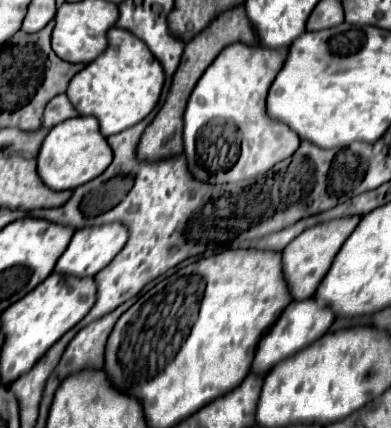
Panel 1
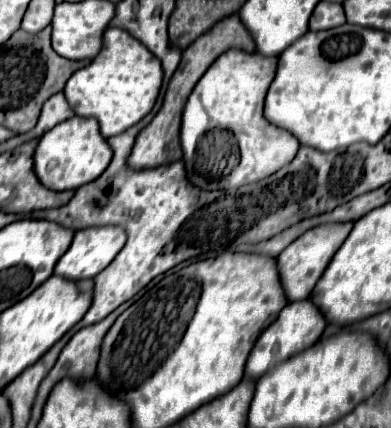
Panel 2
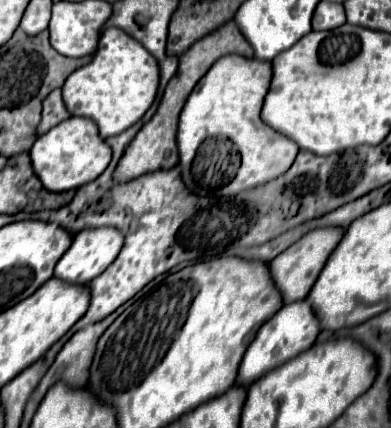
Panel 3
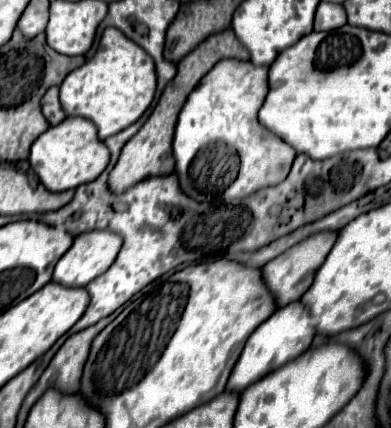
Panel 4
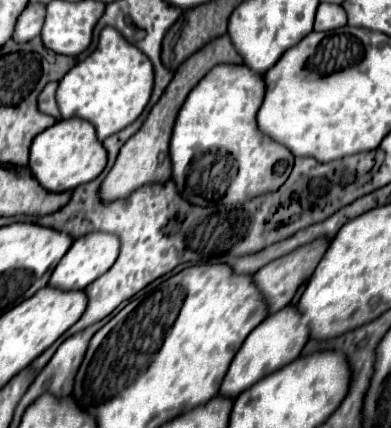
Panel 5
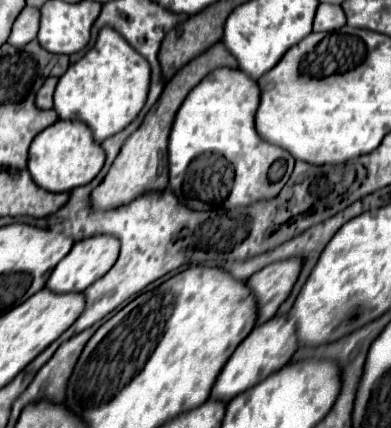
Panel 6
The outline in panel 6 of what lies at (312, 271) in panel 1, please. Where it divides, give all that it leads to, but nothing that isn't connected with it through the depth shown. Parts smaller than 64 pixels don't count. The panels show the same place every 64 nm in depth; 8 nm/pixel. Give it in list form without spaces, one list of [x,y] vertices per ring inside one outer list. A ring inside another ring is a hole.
[[[280,260],[276,264],[268,264],[268,268],[262,268],[248,280],[250,290],[258,300],[260,316],[256,324],[264,324],[276,314],[280,304],[290,296],[300,270],[300,260]]]

